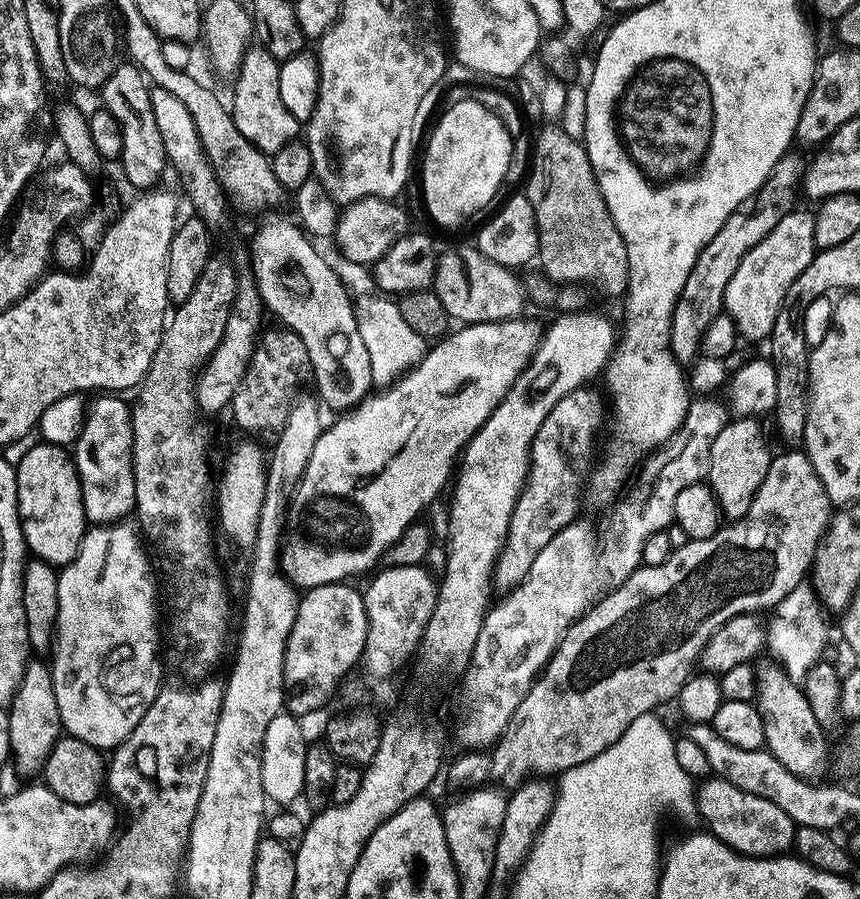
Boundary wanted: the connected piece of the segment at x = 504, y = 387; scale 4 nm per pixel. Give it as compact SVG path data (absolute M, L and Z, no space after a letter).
M528 319L499 320L497 324L466 324L457 327L456 333L453 334L452 332L443 338L437 339L425 351L424 357L415 366L408 369L398 380L375 394L365 396L355 408L350 408L347 412L337 415L335 417L336 421L333 424L331 421L321 431L318 446L314 446L314 454L310 454L310 462L306 466L304 473L300 475L300 480L297 481L295 488L292 489L290 499L287 502L286 527L282 533L282 547L278 555L278 567L289 584L300 590L307 590L317 588L323 584L348 582L353 579L351 576L360 576L363 572L368 571L368 573L371 573L377 567L375 564L387 557L388 549L394 547L404 537L404 533L421 519L420 511L427 504L434 503L436 495L444 487L446 487L445 489L449 487L450 477L457 467L465 446L472 441L474 433L488 421L490 414L500 404L502 397L507 394L508 387L515 382L518 374L523 372L524 367L531 360L532 353L536 351L536 345L540 342L542 328L541 325L538 326L534 321Z

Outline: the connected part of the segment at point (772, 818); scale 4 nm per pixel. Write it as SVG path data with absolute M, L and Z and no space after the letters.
M710 776L702 780L694 794L696 812L702 816L707 831L740 855L779 856L795 845L796 825L774 802L747 793L728 779Z

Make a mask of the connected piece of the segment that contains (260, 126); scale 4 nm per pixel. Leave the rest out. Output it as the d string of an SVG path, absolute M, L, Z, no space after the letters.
M259 46L249 47L244 61L240 64L240 71L235 73L236 93L232 96L232 104L230 100L230 111L234 126L238 126L238 130L242 134L242 138L246 138L252 143L259 152L271 154L282 150L287 144L293 143L297 139L296 136L301 135L301 121L294 118L294 114L290 114L290 110L286 110L286 106L282 106L282 94L278 94L278 74L280 73L281 61L276 60L269 54L265 48Z

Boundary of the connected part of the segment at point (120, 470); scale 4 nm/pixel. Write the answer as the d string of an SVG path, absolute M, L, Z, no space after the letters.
M100 394L96 401L86 408L84 424L80 436L74 443L76 473L80 479L84 519L89 525L115 524L123 521L127 512L131 513L136 506L134 494L134 470L132 469L132 410L129 401L120 399L116 394Z

